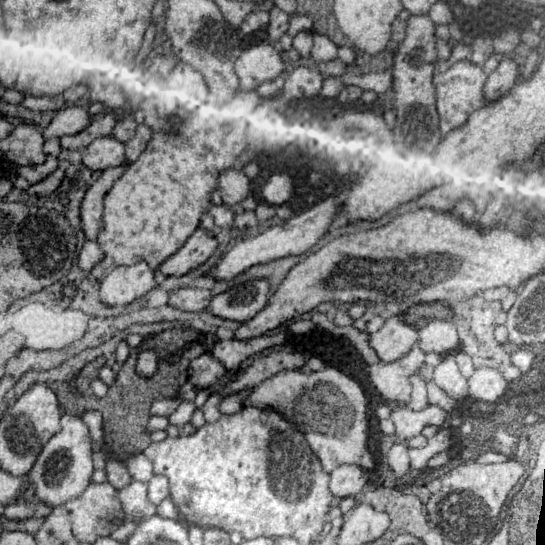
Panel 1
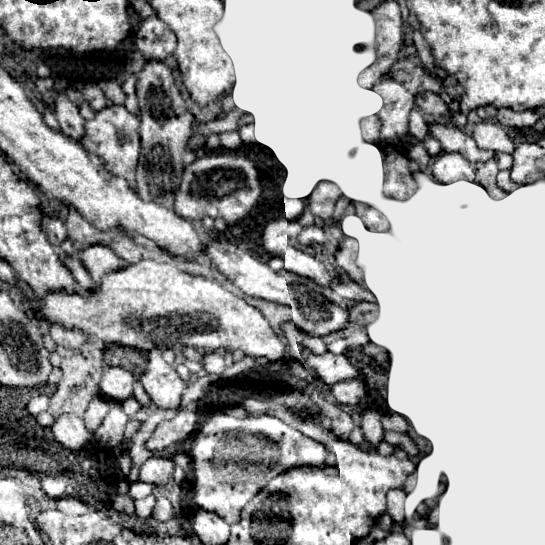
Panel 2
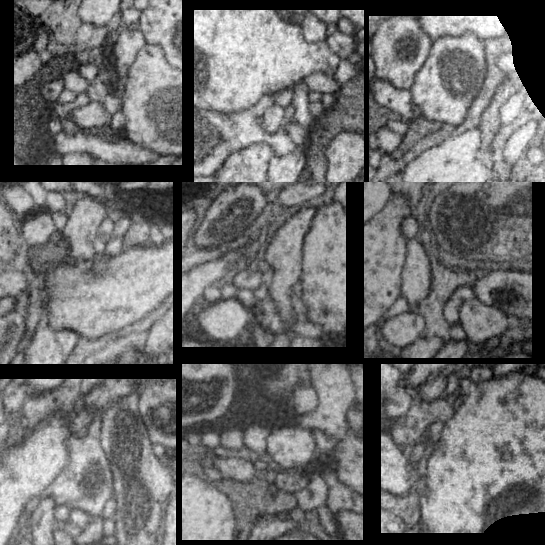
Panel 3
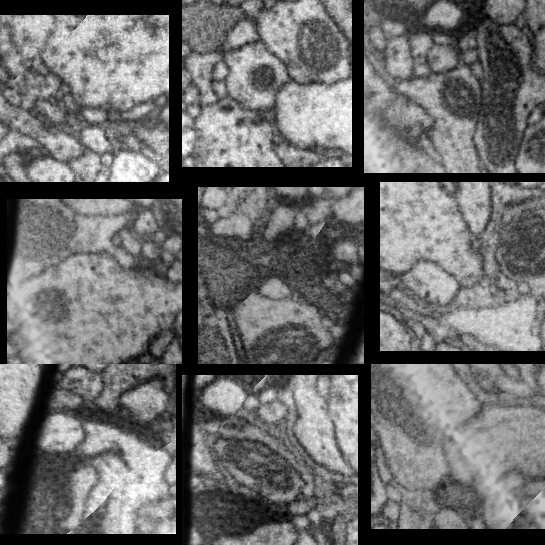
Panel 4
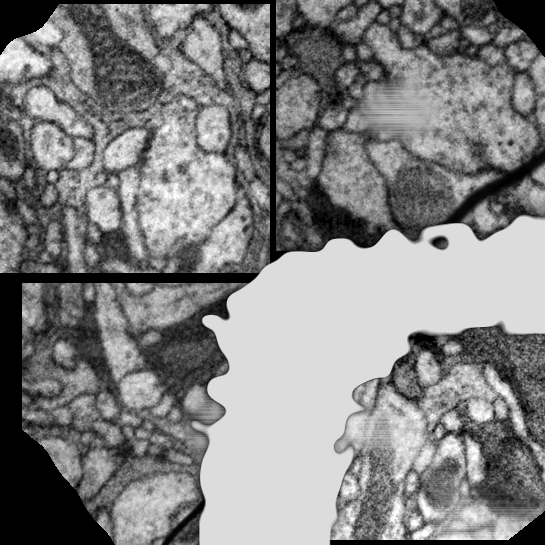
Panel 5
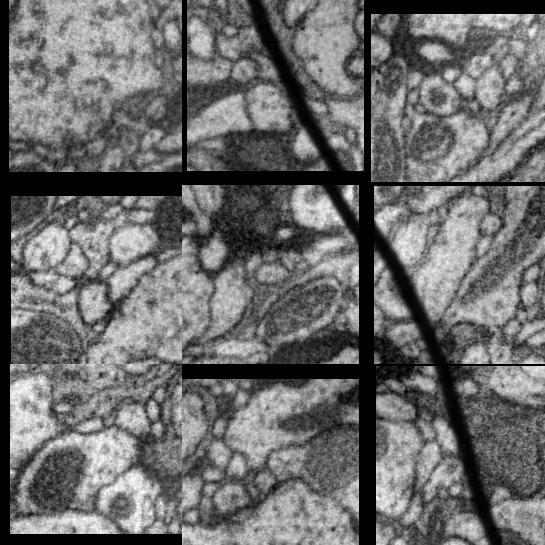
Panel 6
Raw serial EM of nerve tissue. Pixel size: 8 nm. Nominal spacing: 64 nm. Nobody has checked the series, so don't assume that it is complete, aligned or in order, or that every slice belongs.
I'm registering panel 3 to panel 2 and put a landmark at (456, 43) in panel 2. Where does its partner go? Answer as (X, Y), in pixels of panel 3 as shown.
(462, 447)

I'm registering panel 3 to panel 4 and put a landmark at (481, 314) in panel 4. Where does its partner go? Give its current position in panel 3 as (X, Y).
(430, 181)

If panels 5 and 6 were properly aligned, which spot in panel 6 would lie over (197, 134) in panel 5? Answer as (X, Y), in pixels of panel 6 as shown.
(137, 360)

